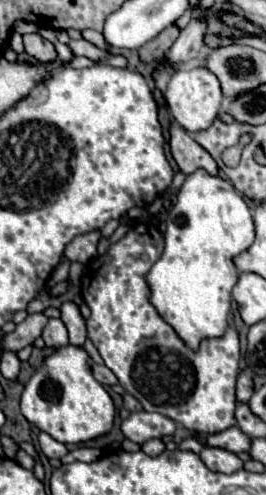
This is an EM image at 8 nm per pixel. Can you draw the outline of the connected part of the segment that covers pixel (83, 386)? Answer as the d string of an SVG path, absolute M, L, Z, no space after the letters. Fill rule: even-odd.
M61 346L43 360L21 394L21 412L39 430L63 444L79 444L103 436L115 420L115 404L91 374L91 358L81 346Z

